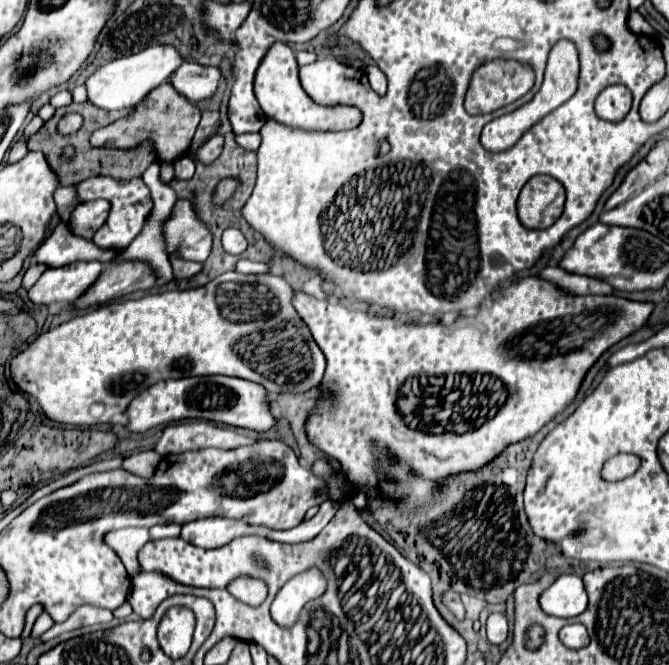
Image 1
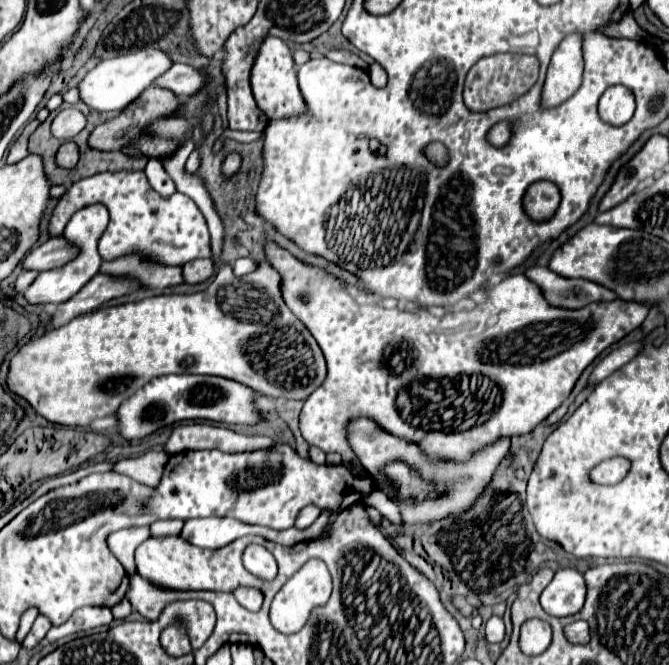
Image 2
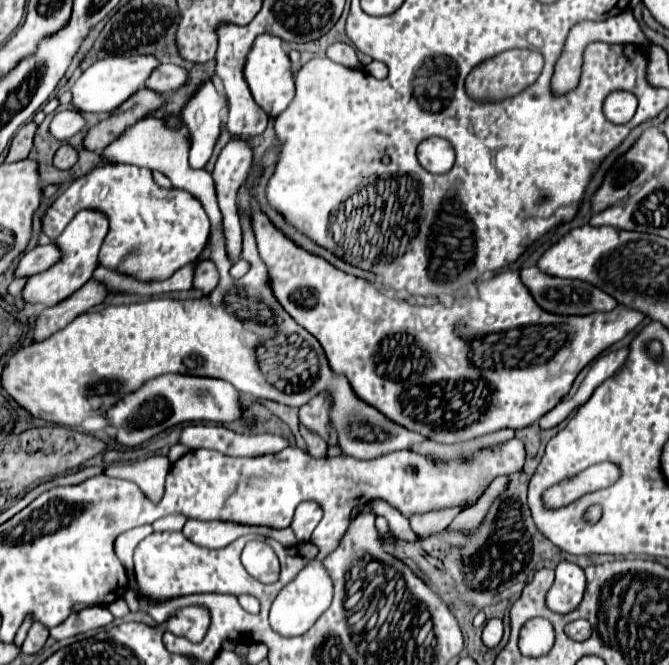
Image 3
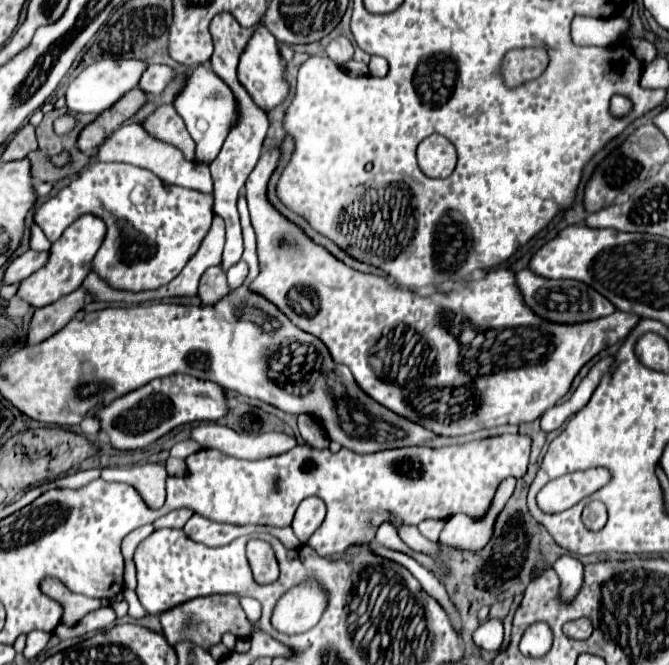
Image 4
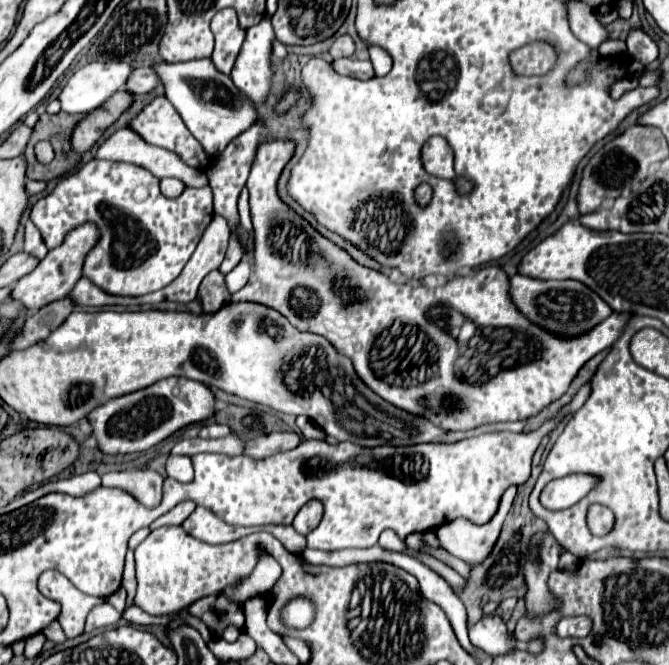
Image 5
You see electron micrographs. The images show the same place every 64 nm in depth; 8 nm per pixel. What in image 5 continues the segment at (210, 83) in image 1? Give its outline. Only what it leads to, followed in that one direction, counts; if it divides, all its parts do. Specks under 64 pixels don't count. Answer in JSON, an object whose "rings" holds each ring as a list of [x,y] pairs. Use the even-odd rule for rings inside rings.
{"rings":[[[136,68],[132,70],[128,82],[126,82],[126,92],[132,92],[134,96],[138,94],[148,94],[158,86],[156,74],[152,72],[152,68]]]}

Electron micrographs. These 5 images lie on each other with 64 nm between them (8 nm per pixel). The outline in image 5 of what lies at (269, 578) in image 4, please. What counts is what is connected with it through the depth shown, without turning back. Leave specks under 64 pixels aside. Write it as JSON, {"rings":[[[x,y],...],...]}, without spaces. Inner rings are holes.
{"rings":[[[264,554],[256,564],[256,568],[252,570],[252,574],[248,574],[236,586],[227,587],[223,593],[230,600],[242,604],[242,600],[266,594],[278,582],[280,576],[282,576],[282,566],[270,554]]]}

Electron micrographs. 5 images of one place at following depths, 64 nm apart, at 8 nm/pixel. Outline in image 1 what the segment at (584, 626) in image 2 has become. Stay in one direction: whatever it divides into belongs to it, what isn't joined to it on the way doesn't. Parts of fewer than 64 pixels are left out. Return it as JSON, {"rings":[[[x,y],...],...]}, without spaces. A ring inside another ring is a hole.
{"rings":[[[568,624],[560,630],[560,640],[564,640],[568,648],[584,648],[590,638],[584,624]]]}

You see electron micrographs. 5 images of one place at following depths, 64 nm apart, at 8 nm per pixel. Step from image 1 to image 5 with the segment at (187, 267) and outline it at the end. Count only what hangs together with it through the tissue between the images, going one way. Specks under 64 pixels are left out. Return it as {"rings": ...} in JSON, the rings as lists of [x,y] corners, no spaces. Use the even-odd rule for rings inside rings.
{"rings":[[[212,270],[200,284],[198,294],[202,296],[204,312],[216,312],[224,304],[230,302],[230,294],[224,284],[224,276],[218,270]]]}

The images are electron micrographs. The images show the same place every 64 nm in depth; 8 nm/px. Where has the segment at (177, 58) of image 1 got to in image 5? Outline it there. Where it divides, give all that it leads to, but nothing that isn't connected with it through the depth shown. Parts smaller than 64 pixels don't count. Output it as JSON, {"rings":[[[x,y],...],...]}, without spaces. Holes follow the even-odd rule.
{"rings":[[[92,62],[76,70],[62,92],[58,94],[60,106],[68,114],[86,114],[98,108],[112,92],[124,90],[132,66],[124,62]]]}

